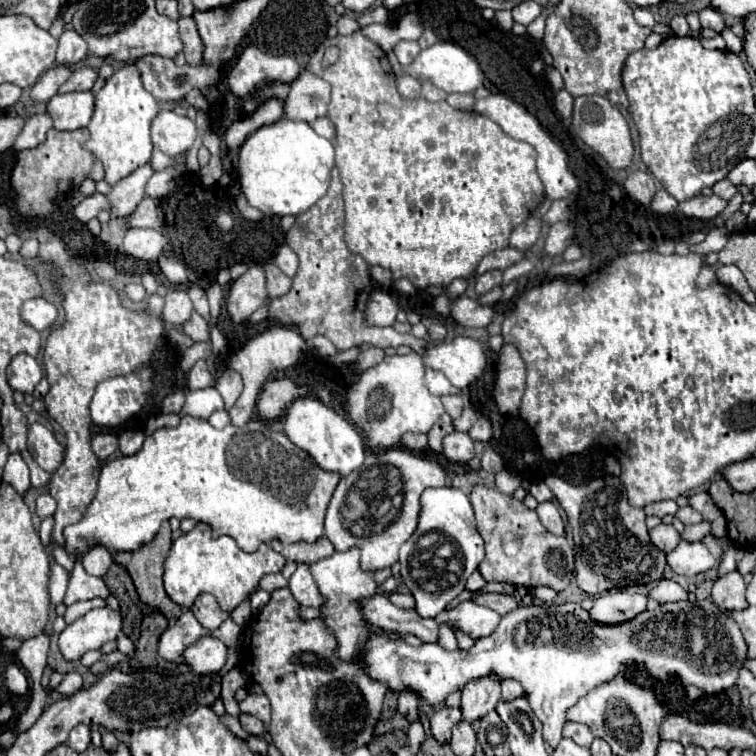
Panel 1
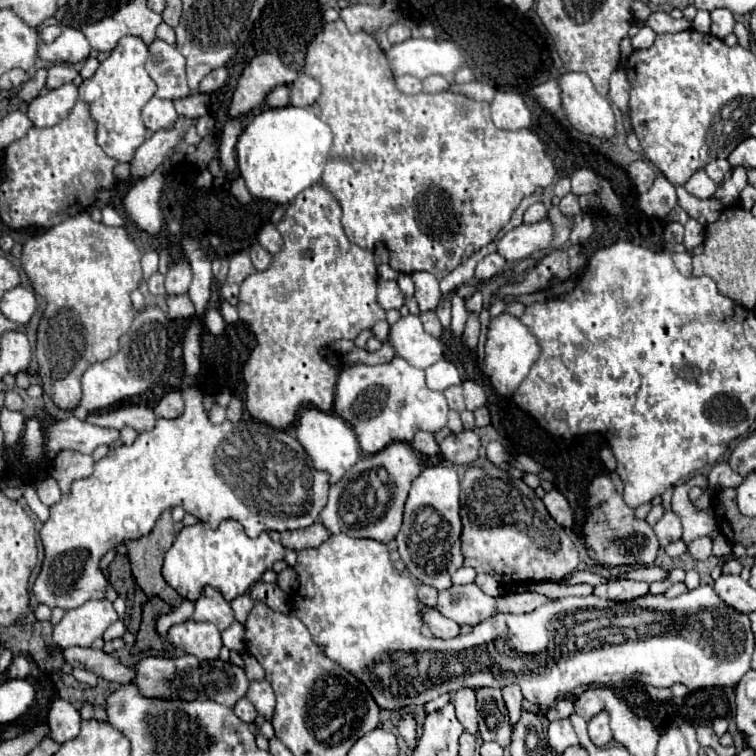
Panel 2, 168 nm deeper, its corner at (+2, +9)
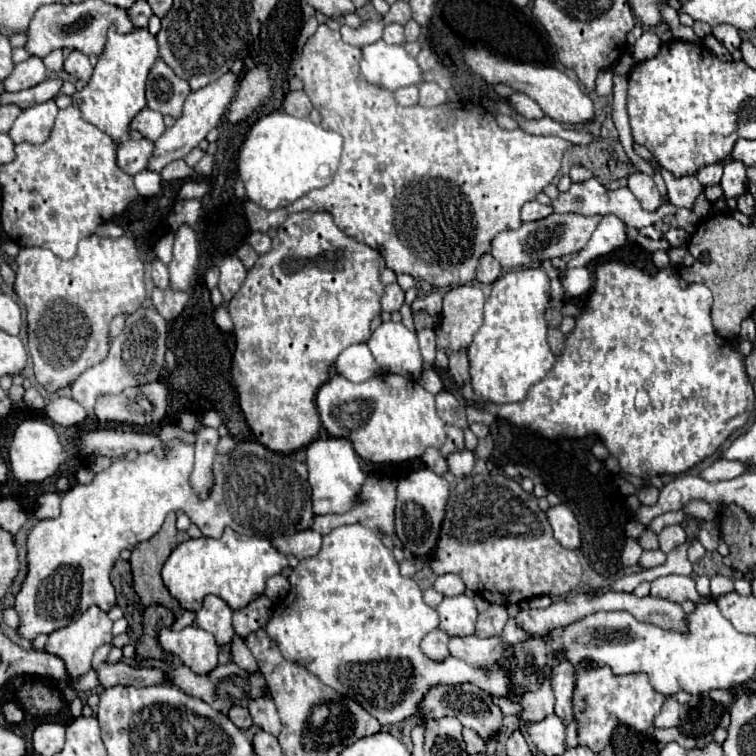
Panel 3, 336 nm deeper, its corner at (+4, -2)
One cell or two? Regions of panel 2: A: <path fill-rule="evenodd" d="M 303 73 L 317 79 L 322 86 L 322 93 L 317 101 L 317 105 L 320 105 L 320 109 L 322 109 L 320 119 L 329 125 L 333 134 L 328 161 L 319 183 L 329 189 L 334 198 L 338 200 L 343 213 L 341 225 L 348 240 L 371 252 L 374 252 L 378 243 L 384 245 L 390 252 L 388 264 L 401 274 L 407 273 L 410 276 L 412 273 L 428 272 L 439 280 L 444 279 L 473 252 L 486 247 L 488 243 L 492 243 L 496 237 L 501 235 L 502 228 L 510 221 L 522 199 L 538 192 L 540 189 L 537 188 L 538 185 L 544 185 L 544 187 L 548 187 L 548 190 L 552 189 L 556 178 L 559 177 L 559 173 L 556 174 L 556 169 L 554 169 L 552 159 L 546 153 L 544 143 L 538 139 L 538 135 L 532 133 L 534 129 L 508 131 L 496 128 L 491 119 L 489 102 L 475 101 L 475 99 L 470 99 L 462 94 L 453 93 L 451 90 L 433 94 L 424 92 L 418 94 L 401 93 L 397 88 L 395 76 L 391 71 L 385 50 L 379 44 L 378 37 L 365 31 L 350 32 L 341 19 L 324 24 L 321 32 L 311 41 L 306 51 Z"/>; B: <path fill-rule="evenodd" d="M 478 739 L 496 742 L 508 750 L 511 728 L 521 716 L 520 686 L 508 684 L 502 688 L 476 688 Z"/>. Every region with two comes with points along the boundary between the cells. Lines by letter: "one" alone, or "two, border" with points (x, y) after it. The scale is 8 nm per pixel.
A: one
B: two, border (501, 688), (500, 691), (511, 727)

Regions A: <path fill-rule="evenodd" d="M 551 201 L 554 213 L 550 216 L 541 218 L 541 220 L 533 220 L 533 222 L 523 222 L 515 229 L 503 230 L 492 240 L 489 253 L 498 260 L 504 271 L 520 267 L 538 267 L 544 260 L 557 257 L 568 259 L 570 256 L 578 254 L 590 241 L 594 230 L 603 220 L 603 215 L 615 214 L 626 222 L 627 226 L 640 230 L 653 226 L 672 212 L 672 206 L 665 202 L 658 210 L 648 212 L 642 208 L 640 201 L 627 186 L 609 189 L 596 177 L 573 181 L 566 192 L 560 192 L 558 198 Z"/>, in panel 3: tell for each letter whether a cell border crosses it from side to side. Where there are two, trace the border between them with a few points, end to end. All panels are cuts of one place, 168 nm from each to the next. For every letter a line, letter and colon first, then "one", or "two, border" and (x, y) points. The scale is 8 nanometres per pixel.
A: two, border (554, 213), (574, 211), (585, 215), (603, 214)

